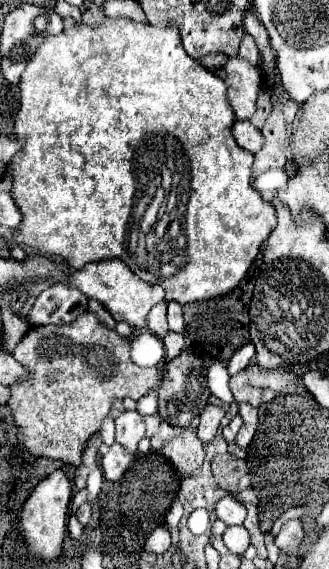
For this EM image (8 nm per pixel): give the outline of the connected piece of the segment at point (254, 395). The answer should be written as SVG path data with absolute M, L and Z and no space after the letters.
M246 370L232 376L230 378L230 390L234 394L234 400L240 404L240 402L248 402L252 406L260 406L260 396L262 396L262 390L260 388L252 388L248 384L248 374Z

